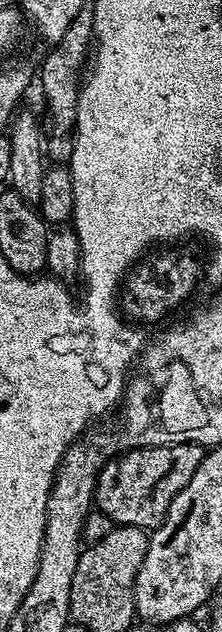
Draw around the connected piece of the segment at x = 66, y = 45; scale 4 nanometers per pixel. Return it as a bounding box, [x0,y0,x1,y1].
[38,16,94,164]

